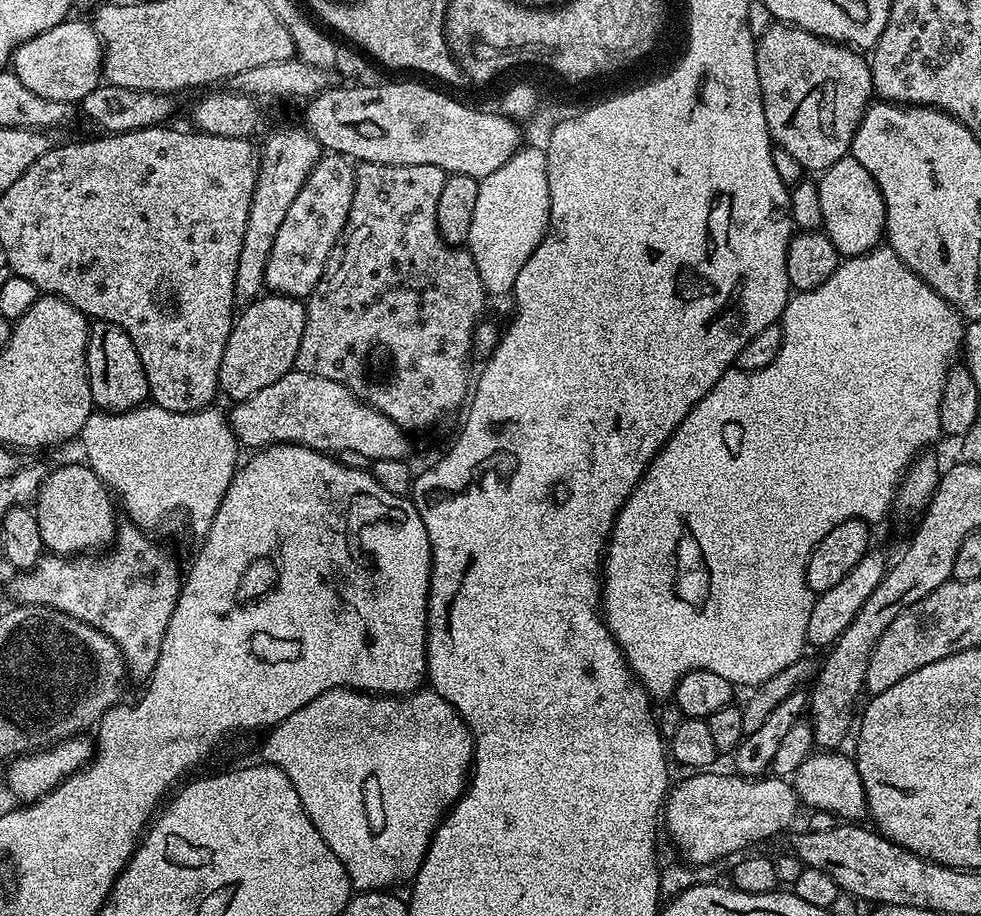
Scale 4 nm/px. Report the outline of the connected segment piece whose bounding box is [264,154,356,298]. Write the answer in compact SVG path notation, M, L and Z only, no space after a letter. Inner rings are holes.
M339 154L321 155L298 190L298 196L290 202L290 210L286 210L286 219L282 221L282 226L278 226L278 234L274 234L264 274L265 285L273 293L307 298L314 286L318 286L348 224L355 185L356 173L345 157Z

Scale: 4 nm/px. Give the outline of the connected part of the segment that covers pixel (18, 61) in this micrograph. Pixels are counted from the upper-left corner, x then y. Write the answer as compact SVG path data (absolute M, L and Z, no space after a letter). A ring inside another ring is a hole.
M69 18L58 26L19 44L12 52L10 70L38 98L62 102L69 106L82 102L90 90L102 83L104 66L104 44L96 32L96 27L87 19Z

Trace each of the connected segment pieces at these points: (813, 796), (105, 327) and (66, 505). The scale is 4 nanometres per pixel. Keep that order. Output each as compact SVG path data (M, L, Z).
M816 750L798 766L798 770L790 777L792 788L796 792L801 805L808 810L832 812L844 822L860 822L868 816L868 803L864 797L862 778L858 774L858 766L851 755L843 756L840 750Z
M92 320L88 330L85 368L88 370L88 385L93 405L105 412L125 412L138 408L149 399L146 374L134 350L134 342L122 326L105 320Z
M79 463L64 464L53 472L51 469L45 475L34 501L36 521L38 530L42 530L44 547L57 556L92 554L107 549L118 527L109 489L87 463Z

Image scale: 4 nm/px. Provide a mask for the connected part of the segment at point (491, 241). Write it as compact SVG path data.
M521 147L494 174L480 180L478 202L474 202L474 222L466 241L468 253L478 266L485 293L511 293L518 278L518 270L526 264L530 254L544 240L548 231L550 210L548 189L548 153L543 147Z

